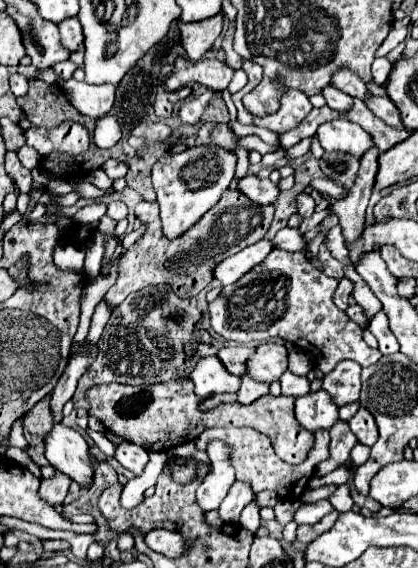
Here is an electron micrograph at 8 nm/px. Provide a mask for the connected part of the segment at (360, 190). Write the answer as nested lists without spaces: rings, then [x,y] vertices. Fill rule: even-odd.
[[[371,148],[369,152],[363,154],[357,180],[351,186],[349,194],[333,204],[333,212],[339,216],[339,226],[343,228],[347,244],[353,244],[355,240],[359,240],[359,236],[363,236],[365,208],[377,174],[377,156],[379,156],[377,148]]]

